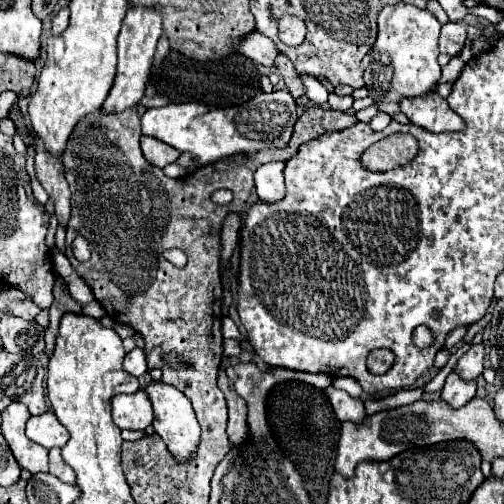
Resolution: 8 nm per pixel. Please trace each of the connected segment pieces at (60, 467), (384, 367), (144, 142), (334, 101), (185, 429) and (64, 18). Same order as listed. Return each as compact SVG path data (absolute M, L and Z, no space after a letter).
M52 448L52 450L50 450L50 472L52 472L54 476L58 476L58 478L60 478L62 482L66 482L66 484L72 484L72 482L76 480L74 470L62 460L60 448Z
M388 349L372 350L372 354L368 354L368 370L372 374L388 372L393 365L393 356L393 352Z
M142 136L140 146L144 152L144 158L156 168L164 168L166 164L174 162L180 156L180 152L176 148L168 146L166 142L160 142L158 138L152 138L152 136Z
M330 94L328 104L330 104L330 108L344 112L344 110L350 110L352 108L352 96L336 96L336 94Z
M158 380L150 382L144 390L146 390L146 394L152 402L152 408L154 408L156 418L154 418L152 426L154 426L156 434L164 438L168 450L174 454L176 460L184 462L184 460L192 458L196 454L196 446L200 440L200 424L194 416L194 410L192 410L192 404L188 402L188 398L180 390L176 390L172 384L164 384Z
M62 8L54 18L52 18L52 34L60 36L62 30L68 26L68 18L70 18L70 8Z

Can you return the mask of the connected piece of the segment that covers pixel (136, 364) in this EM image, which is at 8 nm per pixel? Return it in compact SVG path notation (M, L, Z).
M134 348L132 352L126 354L126 358L124 358L124 370L128 374L132 374L132 376L142 376L148 370L146 356L144 356L144 352L140 348Z

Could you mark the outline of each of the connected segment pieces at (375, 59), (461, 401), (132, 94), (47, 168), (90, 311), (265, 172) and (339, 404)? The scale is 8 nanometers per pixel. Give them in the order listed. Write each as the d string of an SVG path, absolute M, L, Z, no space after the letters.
M410 4L386 6L378 16L378 38L364 56L364 82L374 102L400 104L402 98L426 96L440 80L438 36L442 24L428 12Z
M448 374L446 384L440 392L442 402L446 402L452 408L466 406L476 396L476 382L464 382L458 374Z
M142 6L130 8L126 12L126 18L122 22L122 30L118 36L118 72L114 78L114 86L100 108L104 114L106 112L120 114L126 108L134 108L142 100L144 88L150 80L152 60L156 54L156 44L158 44L160 34L162 34L162 16L160 14L156 14L148 8L142 8Z
M38 142L36 152L36 176L44 186L44 190L48 192L50 200L54 200L54 212L58 222L66 228L70 218L70 188L64 178L64 166L58 158L48 156L44 152L42 142Z
M95 299L92 302L86 304L86 306L82 308L82 311L84 315L95 319L100 319L106 314L101 304Z
M270 162L262 164L254 172L256 192L262 202L278 202L284 198L284 162Z
M328 386L324 392L328 394L330 404L332 404L338 420L342 420L342 422L348 420L348 422L356 422L356 424L366 420L368 414L366 414L364 404L362 404L360 398L352 398L348 392L336 390L336 388L332 388L332 386Z

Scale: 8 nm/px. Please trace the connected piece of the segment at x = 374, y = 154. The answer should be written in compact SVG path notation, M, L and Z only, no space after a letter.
M392 134L362 154L362 166L370 172L386 172L408 164L418 152L418 142L410 134Z

